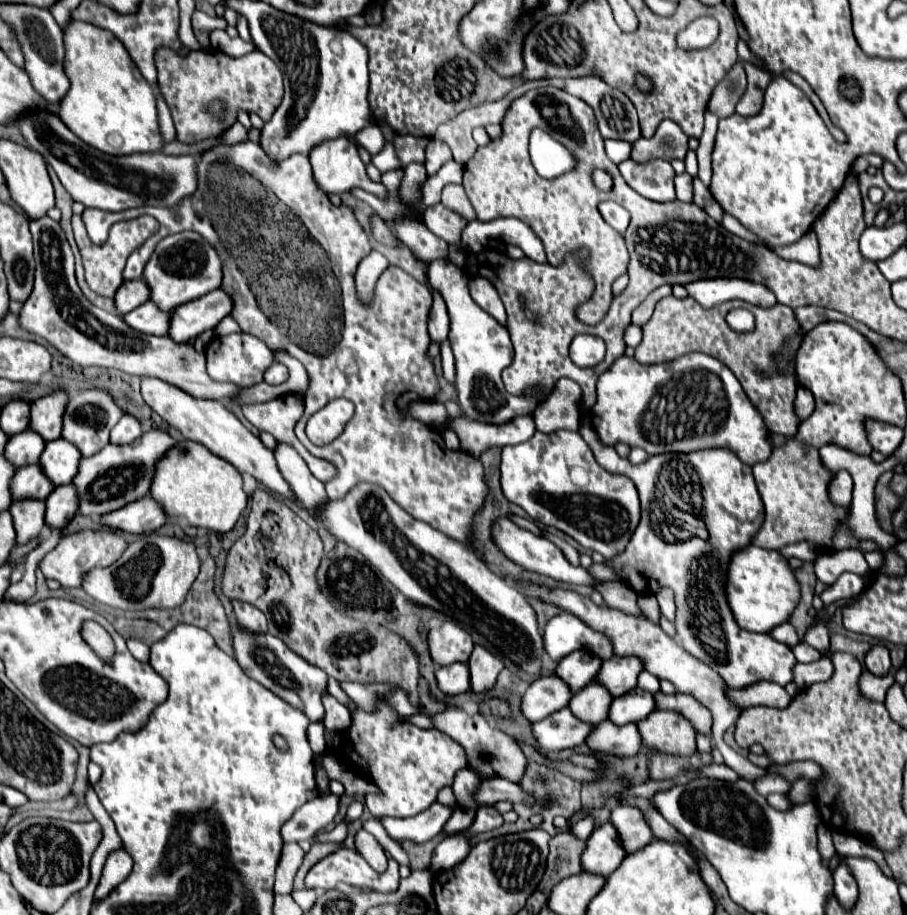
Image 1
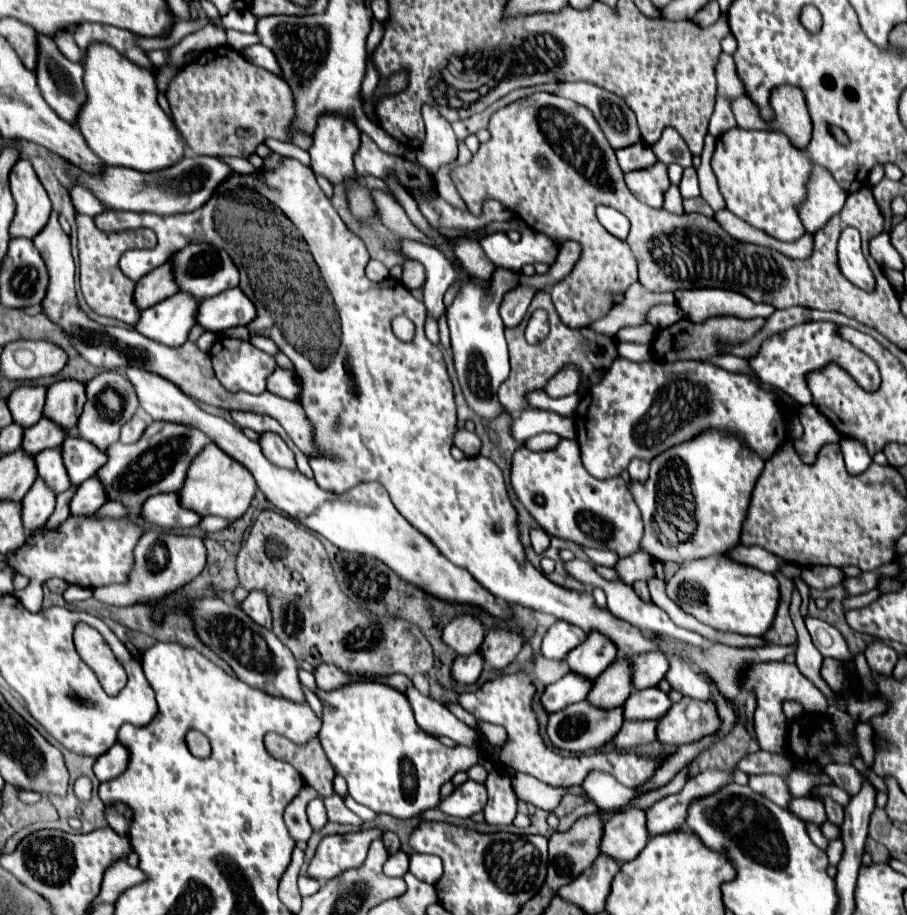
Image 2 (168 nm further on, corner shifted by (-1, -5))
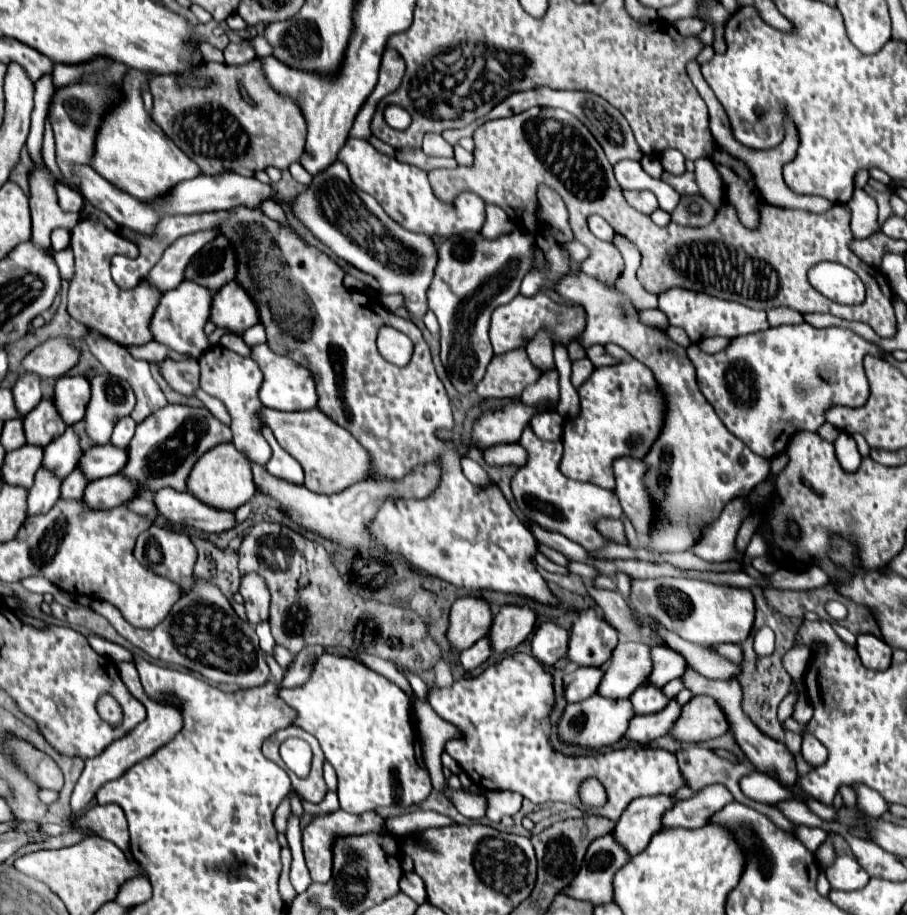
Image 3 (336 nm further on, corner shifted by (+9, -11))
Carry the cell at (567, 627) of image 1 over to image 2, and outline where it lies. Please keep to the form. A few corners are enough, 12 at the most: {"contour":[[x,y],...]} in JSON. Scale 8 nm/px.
{"contour":[[557,620],[547,630],[541,652],[563,660],[587,634]]}

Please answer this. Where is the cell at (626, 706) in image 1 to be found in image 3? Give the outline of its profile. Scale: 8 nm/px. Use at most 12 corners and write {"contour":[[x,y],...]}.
{"contour":[[647,682],[631,694],[635,714],[655,714],[669,704]]}

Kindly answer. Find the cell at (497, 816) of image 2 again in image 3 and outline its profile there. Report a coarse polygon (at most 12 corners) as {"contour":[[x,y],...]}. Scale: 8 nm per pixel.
{"contour":[[511,790],[489,792],[485,816],[499,822],[505,814],[517,814],[523,802],[521,794]]}

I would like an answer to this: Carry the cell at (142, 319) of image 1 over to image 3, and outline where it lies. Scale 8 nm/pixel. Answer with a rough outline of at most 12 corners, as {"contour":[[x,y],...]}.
{"contour":[[183,280],[163,294],[151,332],[199,360],[211,344],[213,292]]}

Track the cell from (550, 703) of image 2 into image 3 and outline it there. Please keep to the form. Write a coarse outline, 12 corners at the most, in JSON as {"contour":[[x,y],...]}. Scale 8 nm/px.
{"contour":[[595,666],[565,674],[567,702],[593,696],[601,684],[603,670]]}

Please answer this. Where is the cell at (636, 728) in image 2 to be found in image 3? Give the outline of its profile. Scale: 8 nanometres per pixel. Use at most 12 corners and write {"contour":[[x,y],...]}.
{"contour":[[675,700],[657,714],[635,716],[625,738],[649,744],[671,732],[681,716]]}

